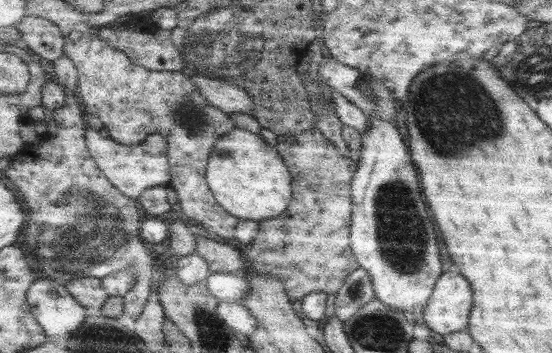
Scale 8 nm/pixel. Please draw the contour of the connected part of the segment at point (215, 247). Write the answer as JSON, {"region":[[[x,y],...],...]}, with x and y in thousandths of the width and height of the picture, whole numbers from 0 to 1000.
{"region":[[[357,654],[353,717],[375,739],[379,773],[422,773],[447,762],[447,745],[429,705],[408,688],[382,683],[364,654]]]}

